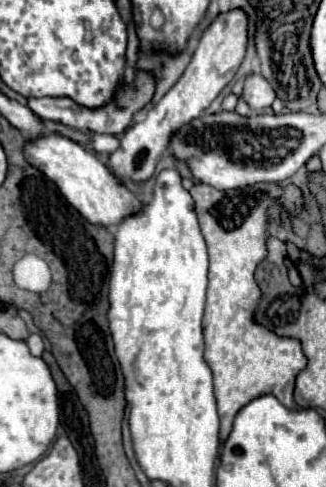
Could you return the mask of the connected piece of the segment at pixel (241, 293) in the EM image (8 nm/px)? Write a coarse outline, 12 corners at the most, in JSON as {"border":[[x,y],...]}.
{"border":[[296,186],[190,190],[208,246],[204,360],[220,442],[240,408],[294,408],[300,342],[252,322],[266,206]]}

